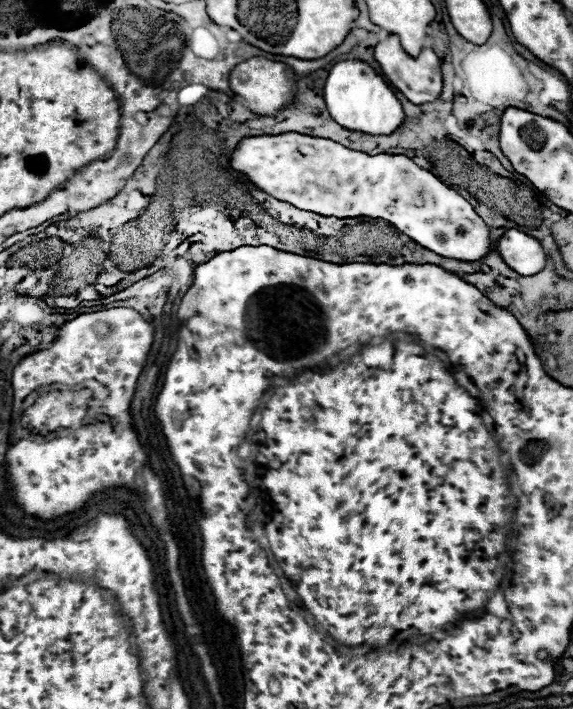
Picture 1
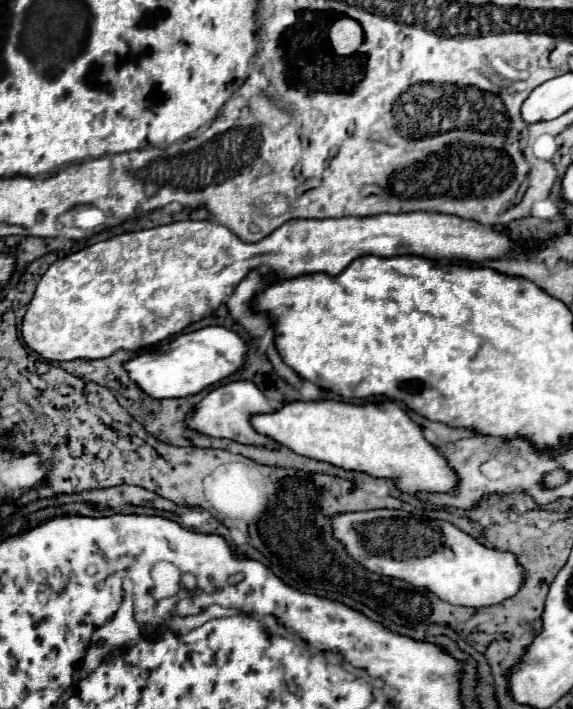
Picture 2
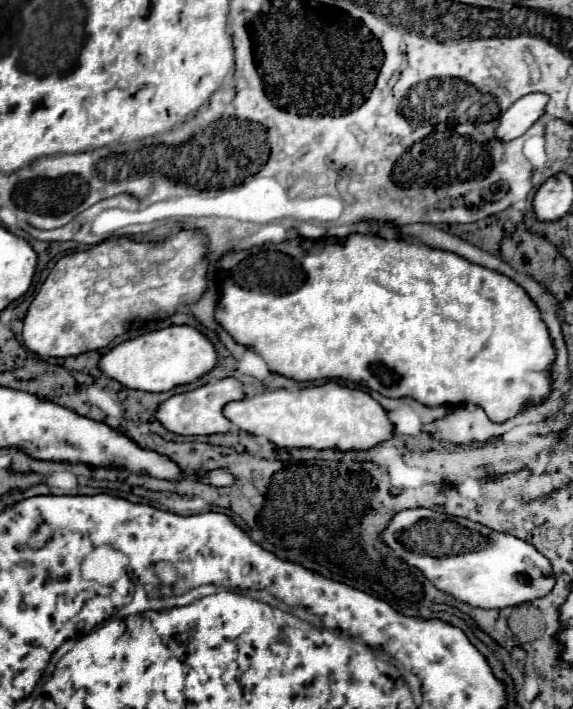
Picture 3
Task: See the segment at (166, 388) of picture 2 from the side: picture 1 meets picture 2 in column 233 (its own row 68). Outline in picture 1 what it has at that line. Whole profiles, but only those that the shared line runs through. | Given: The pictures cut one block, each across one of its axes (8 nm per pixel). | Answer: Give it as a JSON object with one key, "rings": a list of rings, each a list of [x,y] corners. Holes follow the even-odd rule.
{"rings":[[[342,60],[332,66],[324,84],[324,102],[330,116],[344,128],[354,128],[370,134],[394,132],[404,120],[402,106],[390,86],[376,74],[372,66],[362,60]]]}

